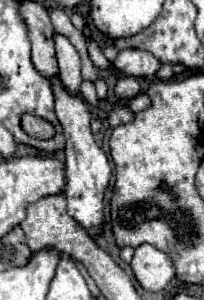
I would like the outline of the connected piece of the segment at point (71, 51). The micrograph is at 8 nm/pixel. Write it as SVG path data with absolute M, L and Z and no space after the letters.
M53 34L55 52L57 52L57 64L59 64L59 76L61 84L69 94L79 94L81 86L81 58L75 46L69 42L67 36Z

